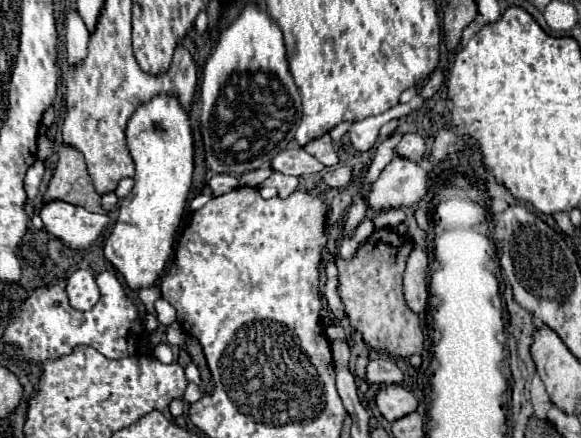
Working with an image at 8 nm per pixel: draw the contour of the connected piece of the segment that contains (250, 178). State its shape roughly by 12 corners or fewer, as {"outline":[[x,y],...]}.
{"outline":[[258,168],[240,176],[240,186],[258,186],[272,168]]}

